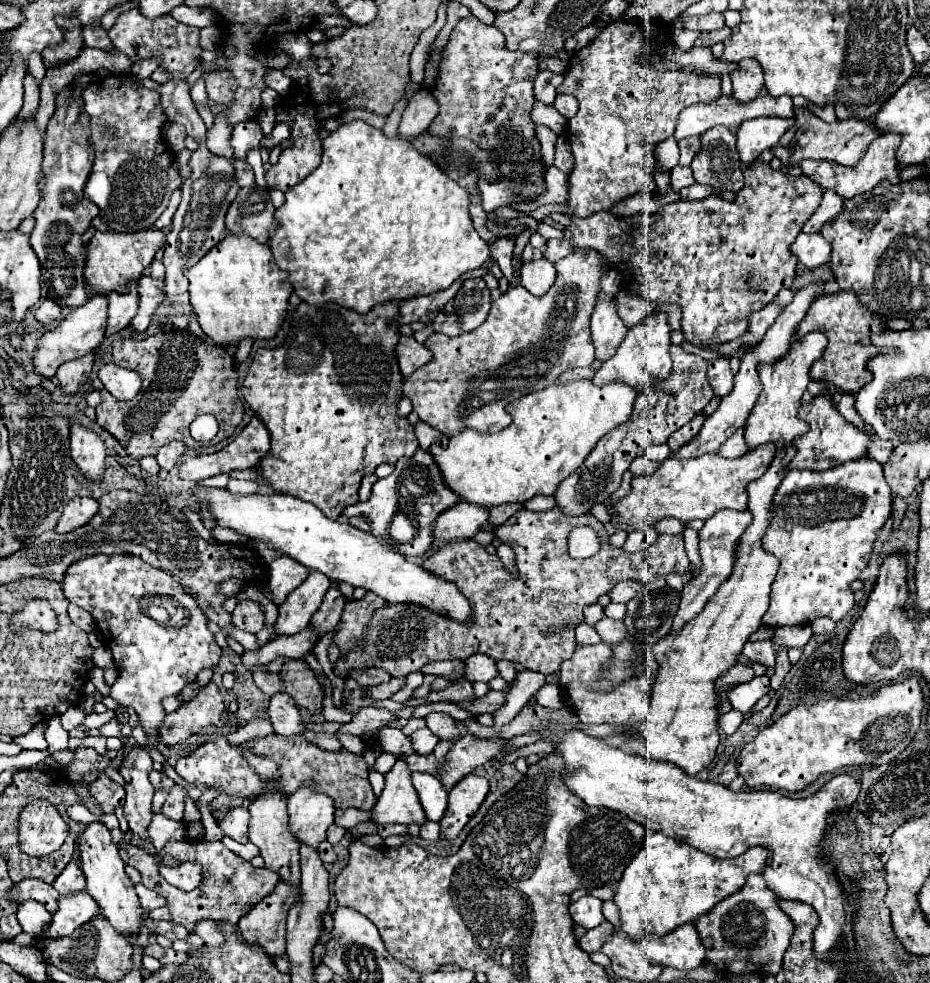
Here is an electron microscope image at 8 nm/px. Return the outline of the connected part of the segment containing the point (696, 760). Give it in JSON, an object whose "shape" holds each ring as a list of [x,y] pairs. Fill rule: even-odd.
{"shape":[[[768,467],[760,479],[748,483],[748,511],[754,521],[748,527],[748,533],[740,539],[732,575],[718,587],[694,621],[686,623],[680,633],[672,633],[652,647],[652,653],[660,663],[660,675],[652,693],[652,713],[648,719],[626,731],[642,737],[650,759],[674,763],[688,775],[696,775],[712,763],[720,741],[716,731],[718,701],[714,681],[738,661],[744,643],[750,633],[762,625],[762,615],[768,609],[768,595],[778,571],[778,559],[762,549],[760,539],[770,521],[768,505],[786,473],[786,467]]]}

